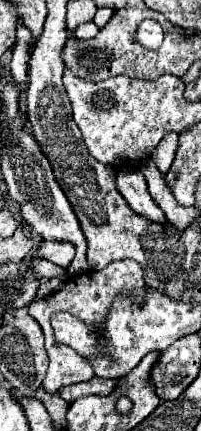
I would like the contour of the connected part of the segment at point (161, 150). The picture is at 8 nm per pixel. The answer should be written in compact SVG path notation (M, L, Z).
M167 133L161 143L151 153L151 158L162 173L166 173L172 165L179 143L177 133Z

